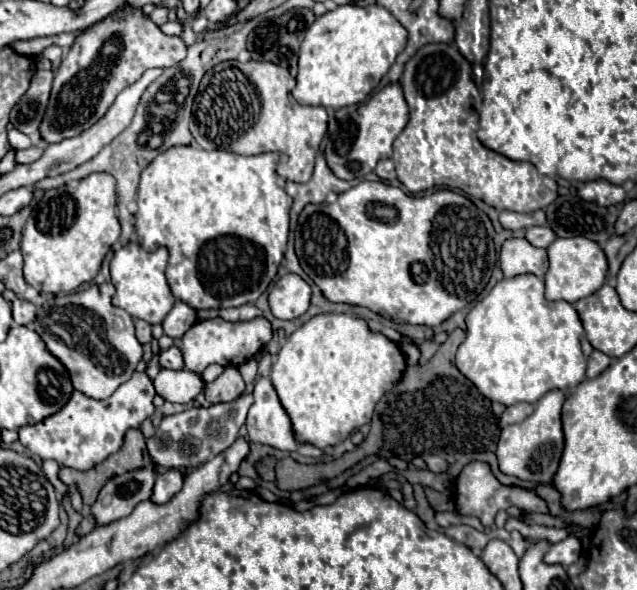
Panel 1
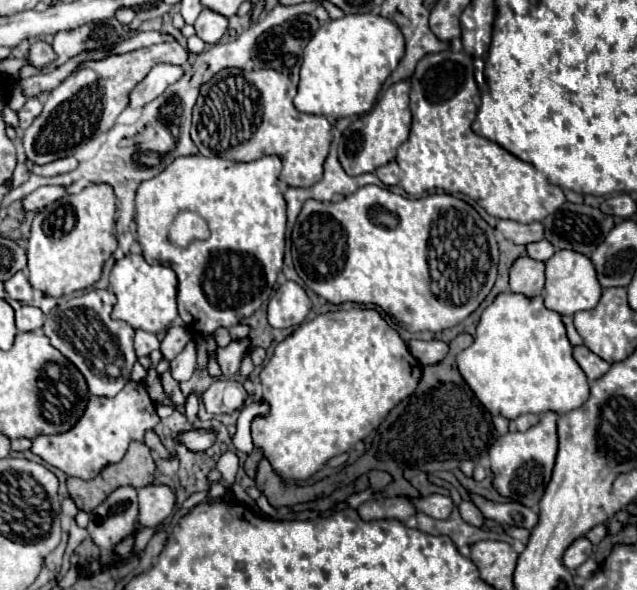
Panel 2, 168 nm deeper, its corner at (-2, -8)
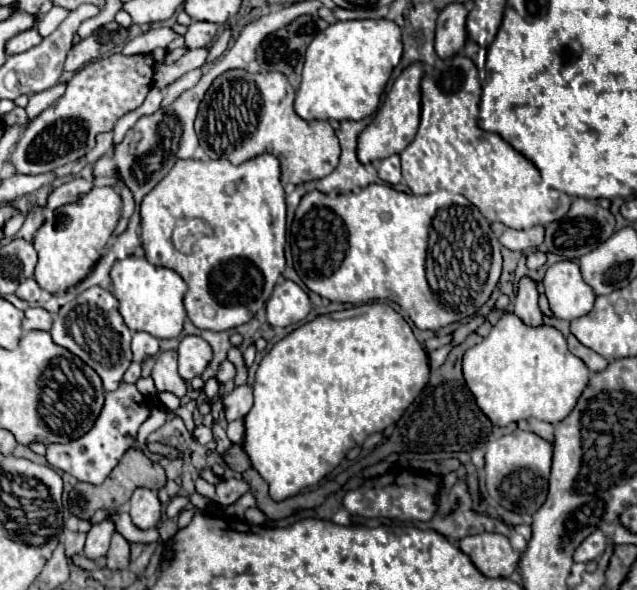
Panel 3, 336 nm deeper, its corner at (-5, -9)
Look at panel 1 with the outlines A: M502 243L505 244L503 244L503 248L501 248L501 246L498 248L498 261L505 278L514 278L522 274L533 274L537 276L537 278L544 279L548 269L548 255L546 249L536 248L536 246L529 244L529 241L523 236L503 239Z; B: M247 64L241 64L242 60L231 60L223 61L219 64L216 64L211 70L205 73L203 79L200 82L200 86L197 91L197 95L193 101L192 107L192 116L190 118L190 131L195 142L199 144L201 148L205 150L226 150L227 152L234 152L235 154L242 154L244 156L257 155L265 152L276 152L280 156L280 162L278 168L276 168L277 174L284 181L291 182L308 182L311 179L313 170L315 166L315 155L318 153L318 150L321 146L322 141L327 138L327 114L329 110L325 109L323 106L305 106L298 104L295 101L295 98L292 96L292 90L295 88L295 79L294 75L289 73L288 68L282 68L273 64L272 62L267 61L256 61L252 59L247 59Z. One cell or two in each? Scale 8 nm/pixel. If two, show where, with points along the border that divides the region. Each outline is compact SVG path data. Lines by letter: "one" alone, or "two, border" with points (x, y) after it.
A: one
B: one

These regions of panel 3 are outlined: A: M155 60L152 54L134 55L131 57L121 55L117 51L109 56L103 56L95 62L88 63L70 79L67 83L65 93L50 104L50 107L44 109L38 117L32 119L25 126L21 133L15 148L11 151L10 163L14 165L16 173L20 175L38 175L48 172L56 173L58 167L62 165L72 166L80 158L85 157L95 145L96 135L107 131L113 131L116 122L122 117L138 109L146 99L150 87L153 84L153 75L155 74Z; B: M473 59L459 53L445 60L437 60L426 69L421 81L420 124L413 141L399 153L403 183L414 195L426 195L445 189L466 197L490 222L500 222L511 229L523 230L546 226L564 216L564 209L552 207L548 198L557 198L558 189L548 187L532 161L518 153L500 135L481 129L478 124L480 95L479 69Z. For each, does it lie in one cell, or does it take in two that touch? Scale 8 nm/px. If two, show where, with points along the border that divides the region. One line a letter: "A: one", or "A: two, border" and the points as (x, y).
A: one
B: one

